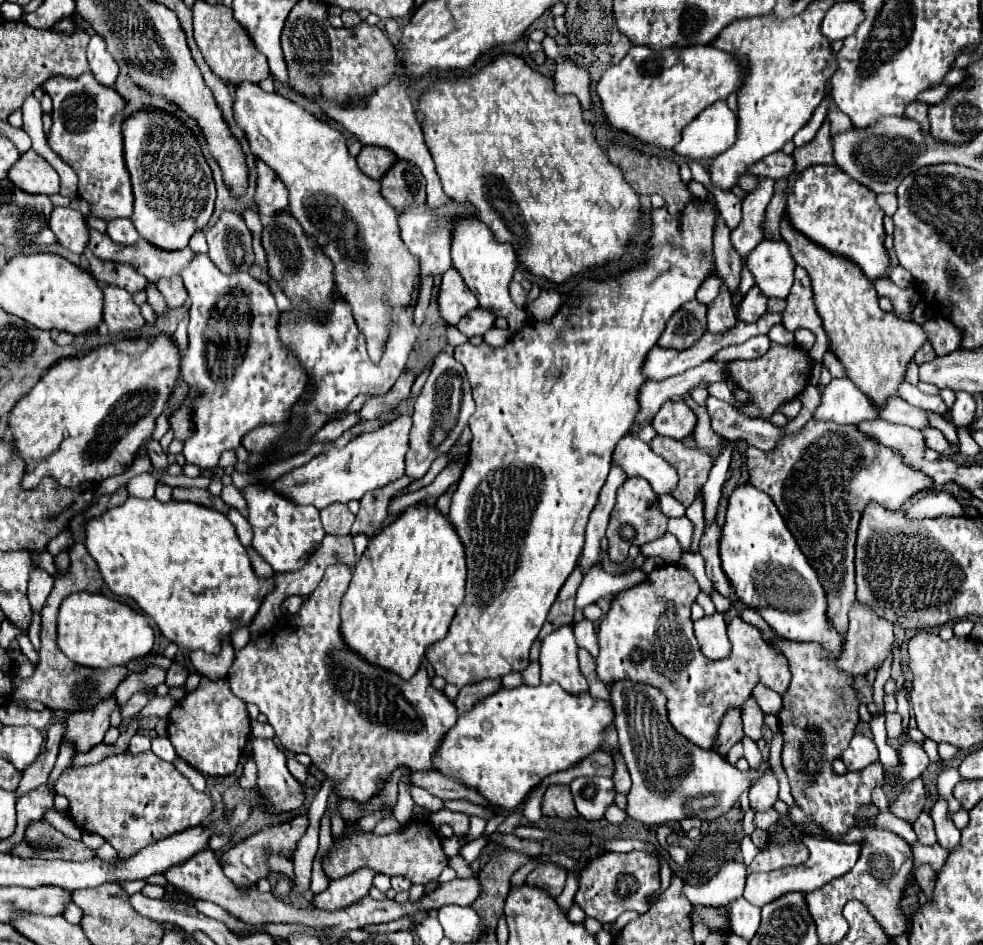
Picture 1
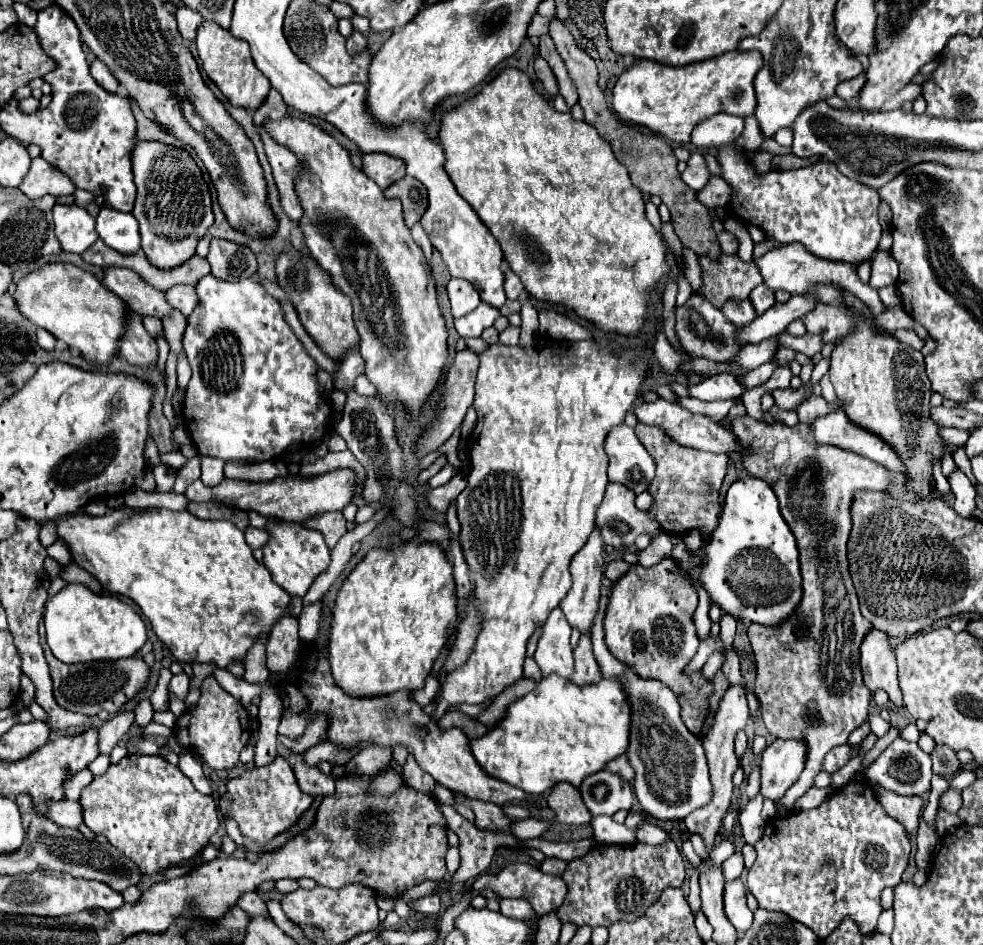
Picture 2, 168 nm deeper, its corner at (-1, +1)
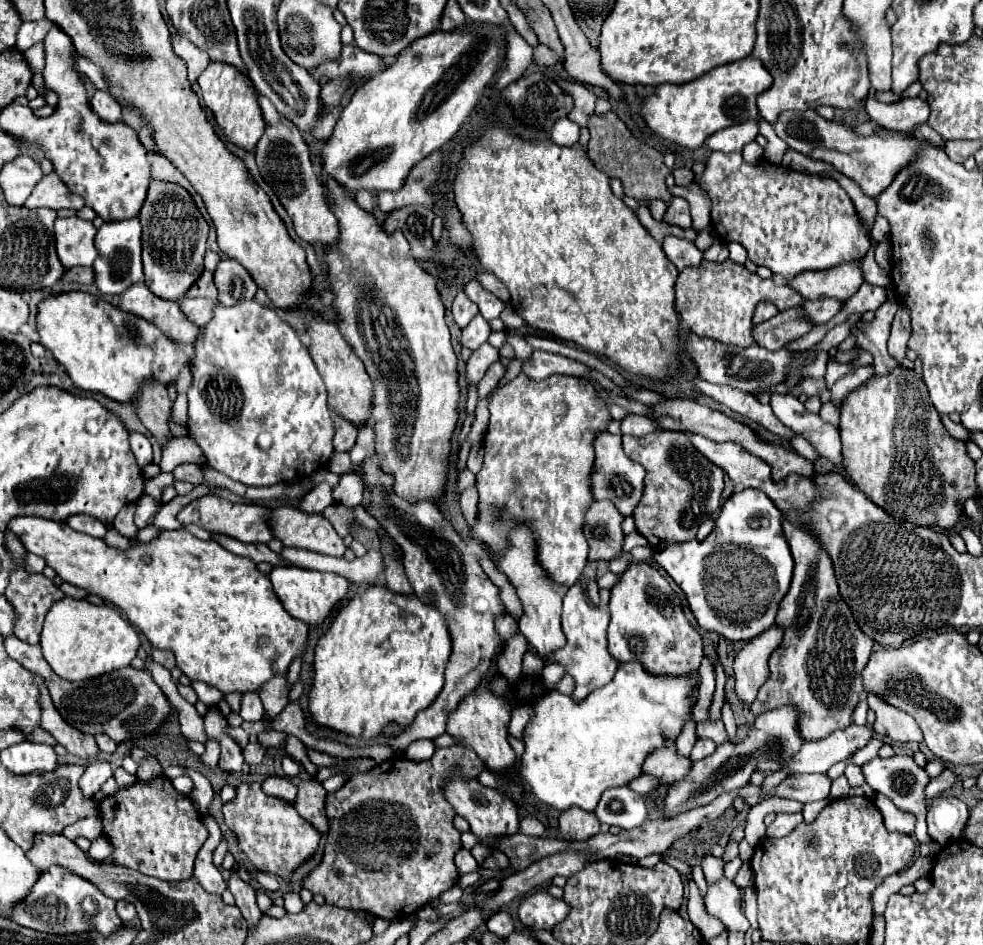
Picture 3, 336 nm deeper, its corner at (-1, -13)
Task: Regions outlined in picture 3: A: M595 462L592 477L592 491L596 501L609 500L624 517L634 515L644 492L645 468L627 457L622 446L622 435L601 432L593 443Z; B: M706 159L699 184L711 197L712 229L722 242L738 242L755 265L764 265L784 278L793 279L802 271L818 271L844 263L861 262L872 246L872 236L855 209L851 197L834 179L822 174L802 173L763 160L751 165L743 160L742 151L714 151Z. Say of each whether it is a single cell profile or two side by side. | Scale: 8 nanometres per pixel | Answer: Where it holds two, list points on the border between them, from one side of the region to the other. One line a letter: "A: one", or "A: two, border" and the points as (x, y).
A: one
B: one

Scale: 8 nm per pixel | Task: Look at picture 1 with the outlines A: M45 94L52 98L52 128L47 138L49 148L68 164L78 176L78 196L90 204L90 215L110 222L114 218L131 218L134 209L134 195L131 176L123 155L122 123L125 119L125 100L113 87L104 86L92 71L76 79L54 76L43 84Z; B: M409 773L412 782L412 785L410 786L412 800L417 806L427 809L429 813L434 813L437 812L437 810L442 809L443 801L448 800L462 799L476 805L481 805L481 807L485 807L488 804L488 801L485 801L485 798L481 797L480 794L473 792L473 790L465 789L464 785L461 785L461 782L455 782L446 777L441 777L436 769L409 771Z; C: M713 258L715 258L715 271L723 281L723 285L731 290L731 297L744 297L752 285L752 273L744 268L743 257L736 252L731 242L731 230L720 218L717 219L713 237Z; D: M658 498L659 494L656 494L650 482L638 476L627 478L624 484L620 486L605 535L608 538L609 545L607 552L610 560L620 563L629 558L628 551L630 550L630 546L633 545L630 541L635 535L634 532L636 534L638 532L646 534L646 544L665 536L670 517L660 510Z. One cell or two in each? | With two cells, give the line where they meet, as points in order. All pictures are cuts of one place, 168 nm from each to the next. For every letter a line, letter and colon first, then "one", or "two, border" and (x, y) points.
A: one
B: two, border (412, 785), (423, 787), (443, 800)
C: two, border (744, 268), (740, 273), (739, 284), (736, 290), (732, 292)
D: one

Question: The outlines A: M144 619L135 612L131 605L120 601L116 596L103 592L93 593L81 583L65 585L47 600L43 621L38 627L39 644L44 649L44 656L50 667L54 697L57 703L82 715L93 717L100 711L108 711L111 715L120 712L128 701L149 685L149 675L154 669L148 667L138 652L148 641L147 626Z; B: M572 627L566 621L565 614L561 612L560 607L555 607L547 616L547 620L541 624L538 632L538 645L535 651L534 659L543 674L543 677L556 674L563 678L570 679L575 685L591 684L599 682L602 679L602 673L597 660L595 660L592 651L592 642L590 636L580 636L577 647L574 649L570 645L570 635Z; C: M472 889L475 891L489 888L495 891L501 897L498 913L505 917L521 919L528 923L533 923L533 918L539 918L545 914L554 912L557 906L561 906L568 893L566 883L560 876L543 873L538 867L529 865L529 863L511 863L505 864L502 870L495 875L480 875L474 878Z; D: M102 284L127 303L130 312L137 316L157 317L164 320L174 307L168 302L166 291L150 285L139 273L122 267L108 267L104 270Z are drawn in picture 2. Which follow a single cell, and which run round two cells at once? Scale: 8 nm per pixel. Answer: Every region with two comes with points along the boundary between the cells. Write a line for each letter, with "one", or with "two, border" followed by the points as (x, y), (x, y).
A: two, border (43, 621), (48, 648), (54, 656), (65, 663), (105, 659), (114, 660), (137, 654)
B: two, border (574, 650), (573, 669), (570, 678)
C: two, border (501, 898), (525, 899), (535, 915)
D: one

